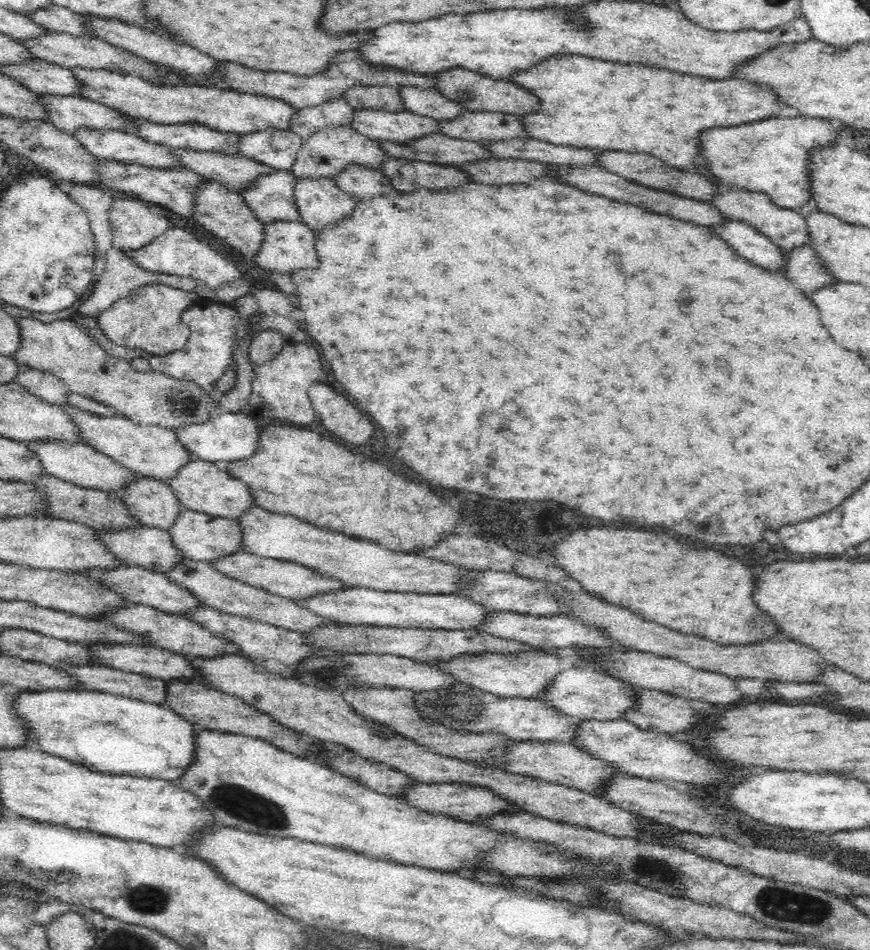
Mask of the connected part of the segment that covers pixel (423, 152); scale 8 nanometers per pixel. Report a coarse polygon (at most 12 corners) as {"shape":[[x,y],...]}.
{"shape":[[430,133],[376,140],[385,156],[460,166],[490,157],[482,143]]}

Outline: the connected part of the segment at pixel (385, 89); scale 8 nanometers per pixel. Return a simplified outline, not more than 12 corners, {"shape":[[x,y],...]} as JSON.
{"shape":[[356,85],[351,107],[404,111],[396,85]]}

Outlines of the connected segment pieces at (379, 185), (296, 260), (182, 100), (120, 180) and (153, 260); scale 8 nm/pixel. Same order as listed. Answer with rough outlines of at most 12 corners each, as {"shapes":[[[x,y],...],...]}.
{"shapes":[[[348,163],[333,178],[357,201],[394,190],[379,168]],[[301,220],[263,223],[254,256],[267,271],[316,266],[316,232]],[[72,67],[82,98],[158,124],[286,130],[281,100]],[[97,158],[95,181],[155,208],[193,214],[206,181],[184,167]],[[180,227],[125,256],[156,274],[216,288],[240,277],[230,259]]]}

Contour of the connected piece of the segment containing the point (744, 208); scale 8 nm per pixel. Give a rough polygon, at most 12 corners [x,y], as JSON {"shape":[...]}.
{"shape":[[738,190],[709,200],[780,249],[807,244],[805,218],[762,192]]}

